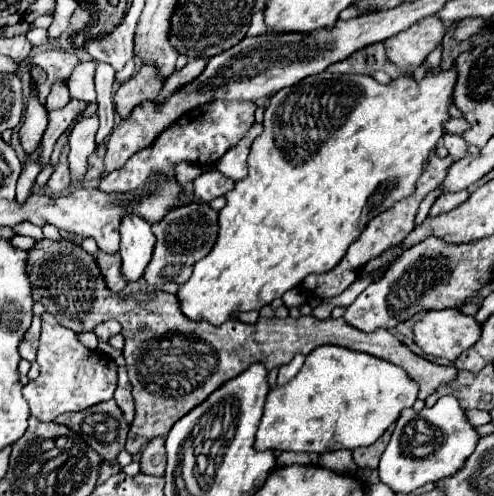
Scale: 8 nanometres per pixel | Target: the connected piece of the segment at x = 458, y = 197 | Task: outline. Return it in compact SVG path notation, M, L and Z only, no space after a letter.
M461 190L461 192L449 192L449 194L441 194L435 202L433 202L433 206L431 206L431 210L429 210L429 216L437 216L437 214L441 214L441 212L447 212L447 210L451 210L451 208L457 208L459 204L463 204L463 200L467 200L469 198L469 192L467 190Z

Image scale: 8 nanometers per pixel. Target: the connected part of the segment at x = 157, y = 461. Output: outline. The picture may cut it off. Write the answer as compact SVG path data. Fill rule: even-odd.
M163 438L151 440L141 452L141 472L151 476L163 476L165 472L165 448Z

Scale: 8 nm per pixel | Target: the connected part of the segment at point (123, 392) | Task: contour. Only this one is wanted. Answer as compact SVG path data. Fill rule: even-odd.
M119 366L119 386L115 390L115 400L117 400L117 406L121 408L125 420L131 424L131 420L135 418L135 402L131 396L131 384L127 380L125 366Z

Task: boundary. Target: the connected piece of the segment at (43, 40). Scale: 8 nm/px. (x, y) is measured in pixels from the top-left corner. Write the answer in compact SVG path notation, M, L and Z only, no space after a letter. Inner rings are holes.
M35 28L35 30L27 32L25 36L31 40L31 44L33 44L33 46L41 46L41 44L47 44L47 42L49 42L47 30L43 30L43 28Z

